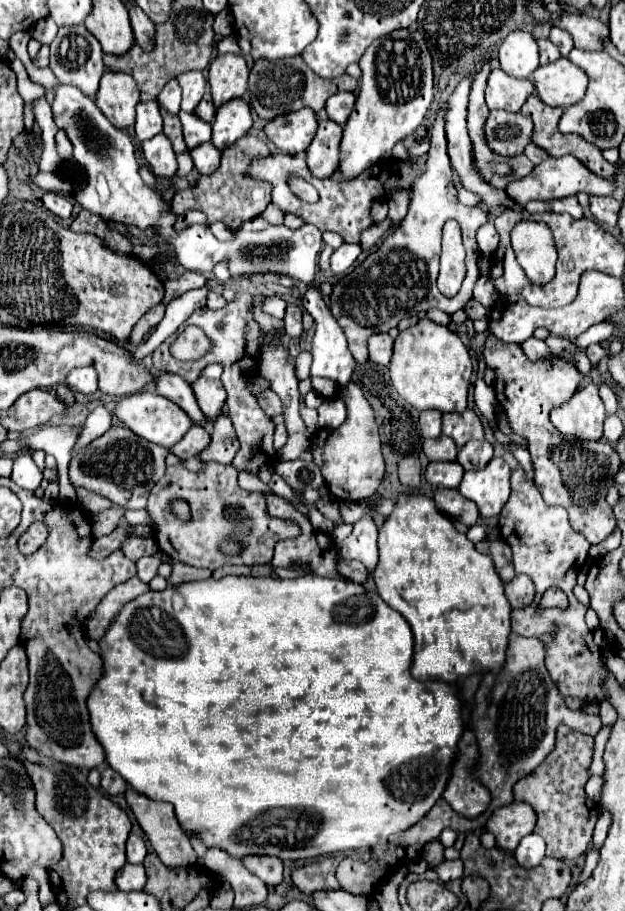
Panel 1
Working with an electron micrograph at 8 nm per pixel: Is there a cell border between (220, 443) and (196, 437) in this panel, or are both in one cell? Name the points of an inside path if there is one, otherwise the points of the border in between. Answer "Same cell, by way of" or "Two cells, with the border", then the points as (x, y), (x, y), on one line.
Two cells, with the border (198, 456), (209, 445), (211, 439), (209, 429)

